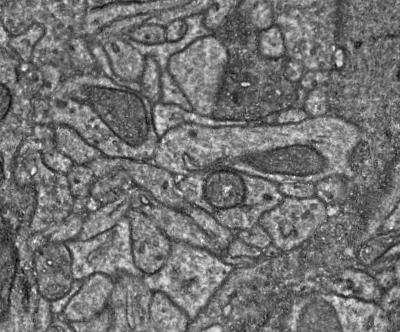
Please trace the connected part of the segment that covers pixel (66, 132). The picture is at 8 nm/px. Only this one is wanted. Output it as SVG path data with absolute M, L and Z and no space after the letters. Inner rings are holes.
M53 125L55 148L68 156L74 164L86 165L91 160L103 156L96 147L88 144L73 128Z

